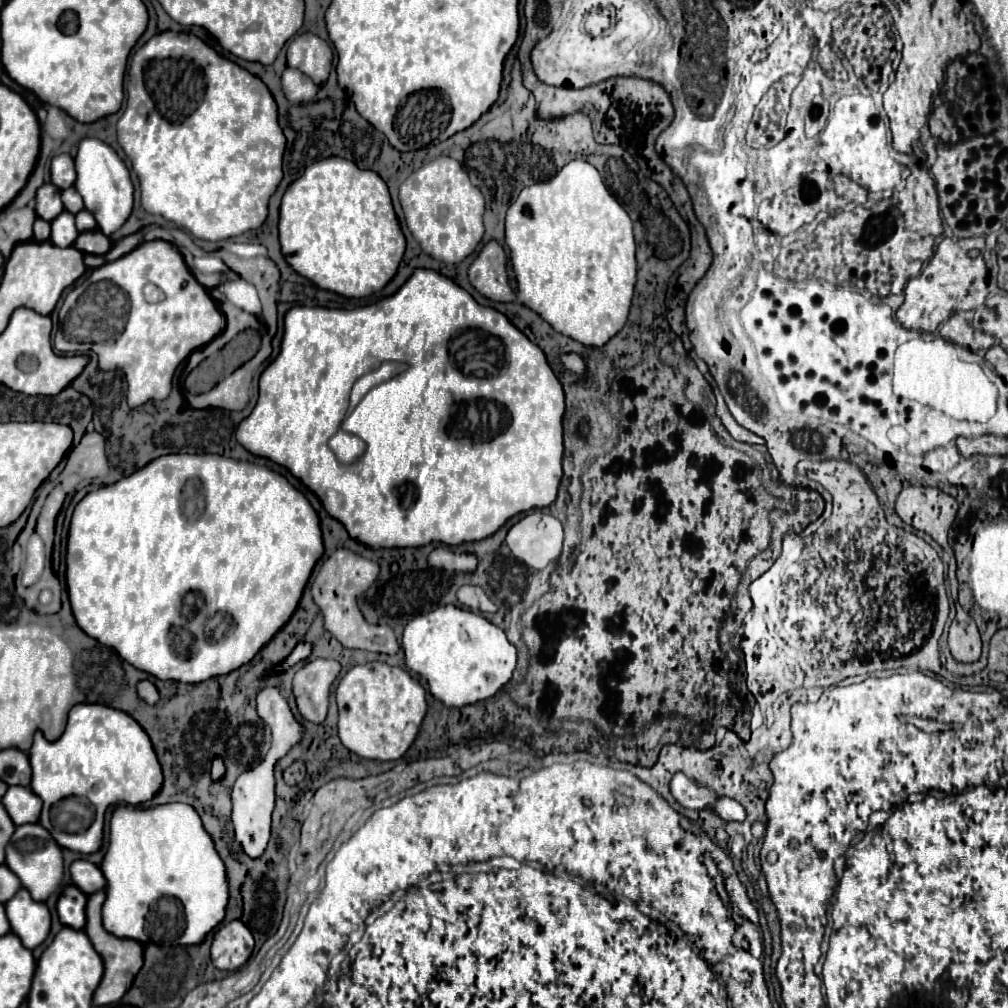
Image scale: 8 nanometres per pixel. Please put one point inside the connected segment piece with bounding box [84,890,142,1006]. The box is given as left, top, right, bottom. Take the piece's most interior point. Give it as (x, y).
(122, 959)

